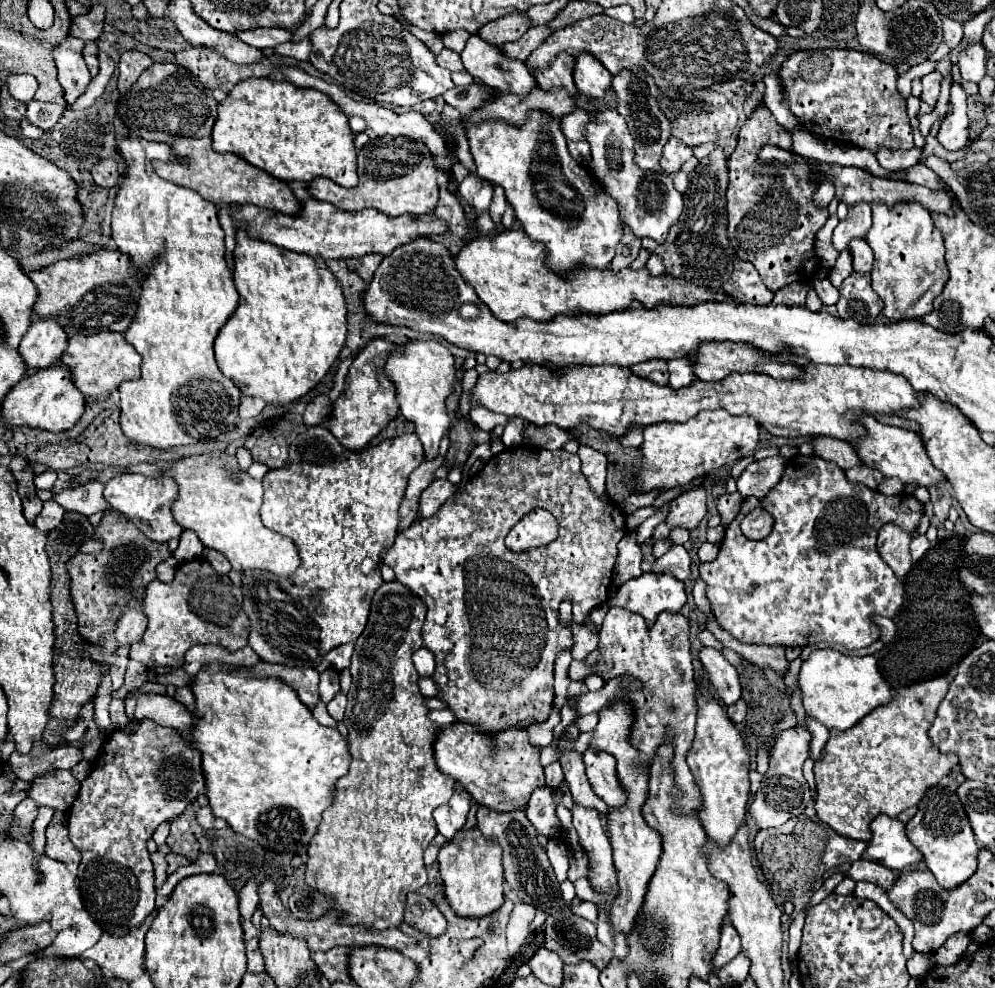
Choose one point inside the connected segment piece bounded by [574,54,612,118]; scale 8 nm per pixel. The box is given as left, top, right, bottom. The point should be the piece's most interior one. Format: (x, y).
(593, 80)

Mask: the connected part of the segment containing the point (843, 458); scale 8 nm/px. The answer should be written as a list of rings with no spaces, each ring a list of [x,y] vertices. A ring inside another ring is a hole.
[[[814,438],[812,444],[814,444],[816,456],[838,464],[842,470],[850,470],[854,466],[864,466],[850,442],[842,442],[838,438]]]

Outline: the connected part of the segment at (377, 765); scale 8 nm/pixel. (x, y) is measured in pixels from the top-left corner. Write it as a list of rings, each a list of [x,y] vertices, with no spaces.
[[[384,582],[374,594],[366,630],[356,640],[352,654],[352,688],[344,724],[350,732],[348,742],[354,762],[350,764],[350,774],[340,778],[332,806],[322,814],[318,832],[308,846],[310,858],[306,864],[306,884],[330,896],[334,908],[342,912],[340,924],[360,924],[372,930],[400,928],[408,892],[416,892],[428,882],[422,854],[438,834],[432,812],[454,794],[456,782],[442,774],[434,762],[432,742],[438,726],[426,716],[428,708],[418,690],[418,672],[412,664],[412,654],[422,646],[424,614],[426,606],[410,590],[400,582]]]

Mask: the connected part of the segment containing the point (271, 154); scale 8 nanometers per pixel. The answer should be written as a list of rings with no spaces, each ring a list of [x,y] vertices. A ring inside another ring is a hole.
[[[246,80],[238,82],[234,90],[218,104],[218,118],[212,130],[212,148],[216,152],[232,152],[256,168],[268,172],[278,180],[310,182],[316,176],[326,176],[340,186],[356,186],[356,150],[354,136],[348,126],[346,114],[326,94],[314,88],[298,88],[286,80]]]

